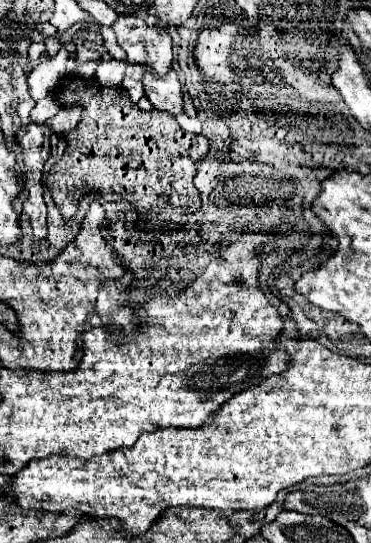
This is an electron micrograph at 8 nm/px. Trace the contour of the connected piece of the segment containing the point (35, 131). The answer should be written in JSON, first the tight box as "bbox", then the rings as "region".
{"bbox":[16,123,46,151],"region":[[[30,123],[28,127],[22,127],[16,135],[16,141],[20,147],[24,147],[26,151],[34,145],[34,143],[46,143],[46,131],[40,125]]]}

